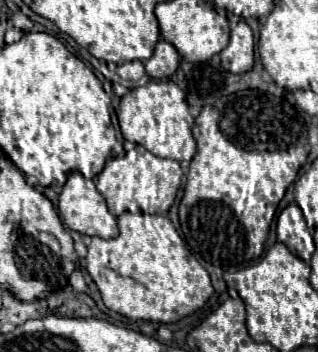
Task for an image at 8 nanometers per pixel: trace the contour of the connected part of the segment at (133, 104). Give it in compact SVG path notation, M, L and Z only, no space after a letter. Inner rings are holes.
M150 80L144 86L132 88L126 96L122 96L117 117L122 136L128 142L144 146L154 156L190 162L196 154L196 142L190 130L194 118L190 116L184 92L172 80Z

